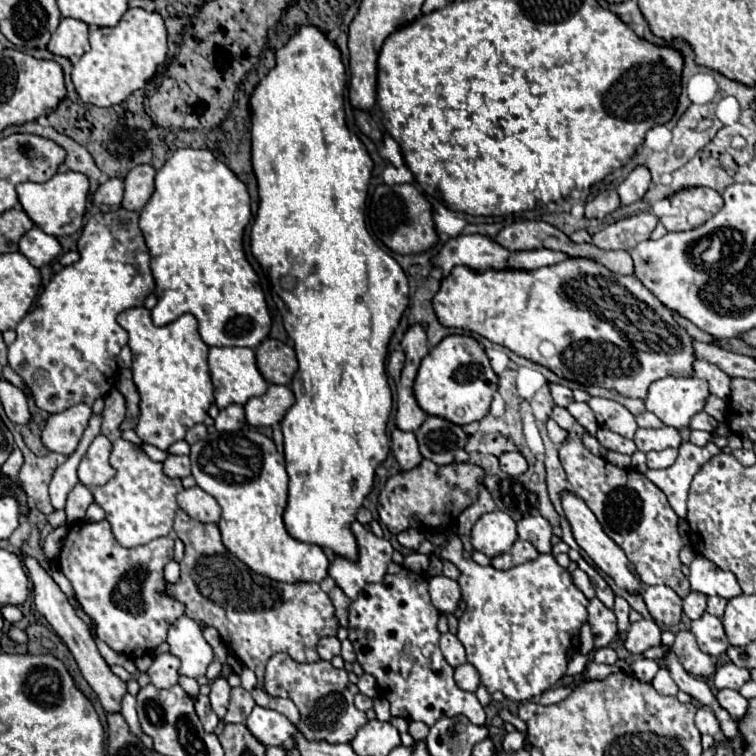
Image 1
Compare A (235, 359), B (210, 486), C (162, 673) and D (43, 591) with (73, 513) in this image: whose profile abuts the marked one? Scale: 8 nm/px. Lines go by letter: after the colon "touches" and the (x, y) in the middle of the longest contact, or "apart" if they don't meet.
A: apart
B: apart
C: apart
D: apart

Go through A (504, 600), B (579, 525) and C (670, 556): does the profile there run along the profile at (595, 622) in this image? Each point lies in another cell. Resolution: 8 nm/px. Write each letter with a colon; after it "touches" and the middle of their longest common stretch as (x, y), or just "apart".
A: touches (587, 610)
B: apart
C: apart

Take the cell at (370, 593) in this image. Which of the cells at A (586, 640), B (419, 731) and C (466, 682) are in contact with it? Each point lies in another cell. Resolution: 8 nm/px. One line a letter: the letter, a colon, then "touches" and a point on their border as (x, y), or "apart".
A: apart
B: touches (420, 721)
C: touches (458, 685)

